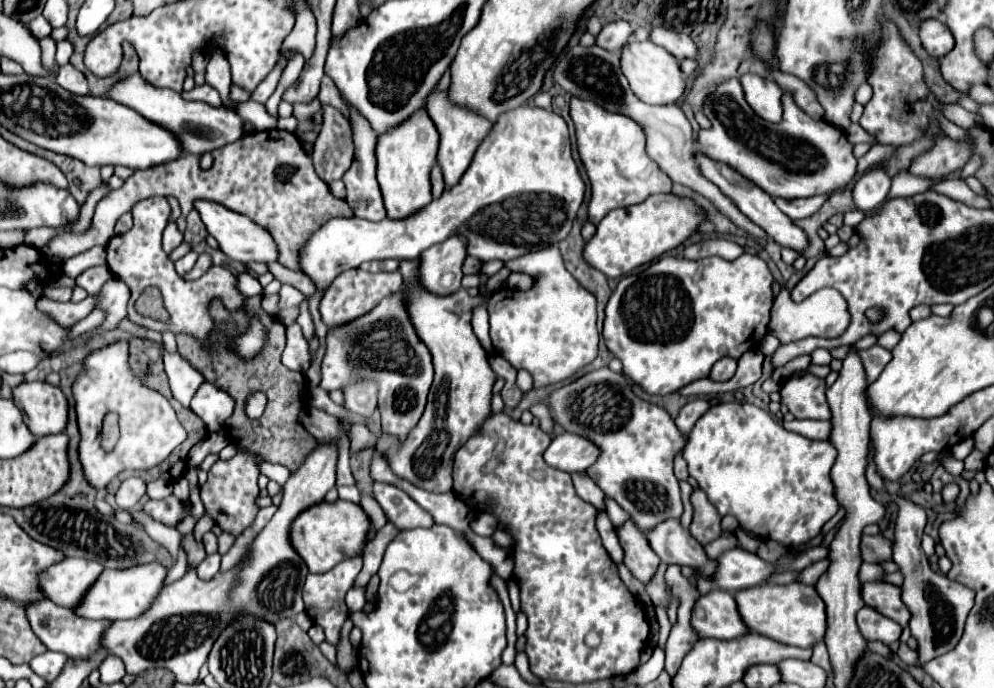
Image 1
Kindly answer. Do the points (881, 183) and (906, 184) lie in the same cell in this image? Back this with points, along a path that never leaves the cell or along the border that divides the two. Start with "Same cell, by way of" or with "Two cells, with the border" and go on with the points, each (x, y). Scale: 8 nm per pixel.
Two cells, with the border (886, 201), (887, 195), (891, 190), (892, 178)

